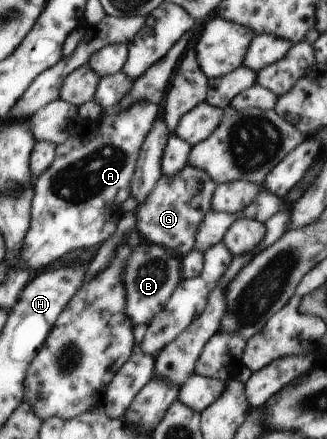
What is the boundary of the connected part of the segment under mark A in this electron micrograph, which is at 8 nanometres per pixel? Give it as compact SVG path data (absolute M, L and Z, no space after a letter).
M140 101L130 105L126 111L114 115L101 115L100 125L90 129L83 136L72 134L55 150L55 159L49 169L42 173L33 184L31 219L24 241L22 241L22 265L32 274L38 269L48 269L54 261L76 249L96 247L105 243L111 236L118 221L123 217L122 205L131 196L131 182L136 171L137 161L146 135L152 129L152 123L161 115L160 105Z

